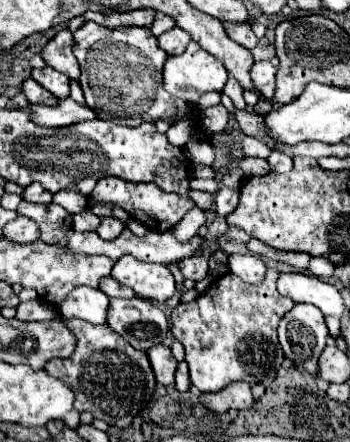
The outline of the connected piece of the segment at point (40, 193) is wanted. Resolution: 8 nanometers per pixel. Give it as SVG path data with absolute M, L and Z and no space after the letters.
M40 184L26 186L24 192L22 192L22 198L24 200L30 200L30 202L36 202L36 204L48 204L52 200L50 192L44 192L44 188Z

